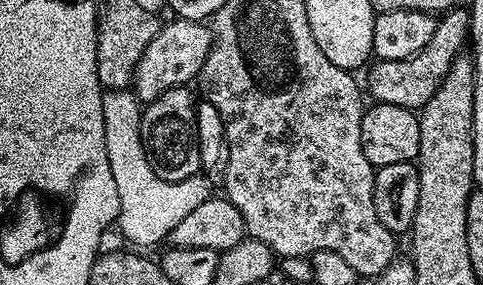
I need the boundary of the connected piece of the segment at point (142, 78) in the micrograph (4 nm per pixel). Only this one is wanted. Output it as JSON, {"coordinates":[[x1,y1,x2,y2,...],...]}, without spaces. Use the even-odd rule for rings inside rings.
{"coordinates":[[174,20,163,24,158,30,156,39,148,43,144,55,140,55,138,69,134,72,133,92,138,94,139,101,154,101,164,91,189,86,190,80,197,78,202,72,204,63,210,54,212,29,201,21]]}

